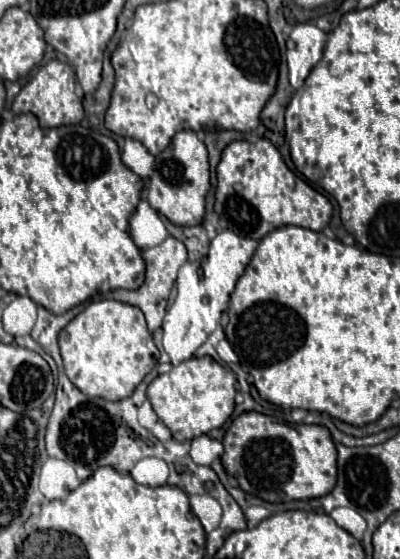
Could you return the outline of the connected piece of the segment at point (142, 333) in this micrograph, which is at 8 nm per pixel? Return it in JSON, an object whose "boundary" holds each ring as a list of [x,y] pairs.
{"boundary":[[[92,300],[78,316],[74,316],[60,330],[58,344],[60,344],[60,354],[64,360],[64,372],[70,378],[70,382],[84,394],[100,396],[106,400],[128,398],[158,362],[158,348],[152,340],[152,334],[146,328],[146,318],[142,310],[118,300]]]}

